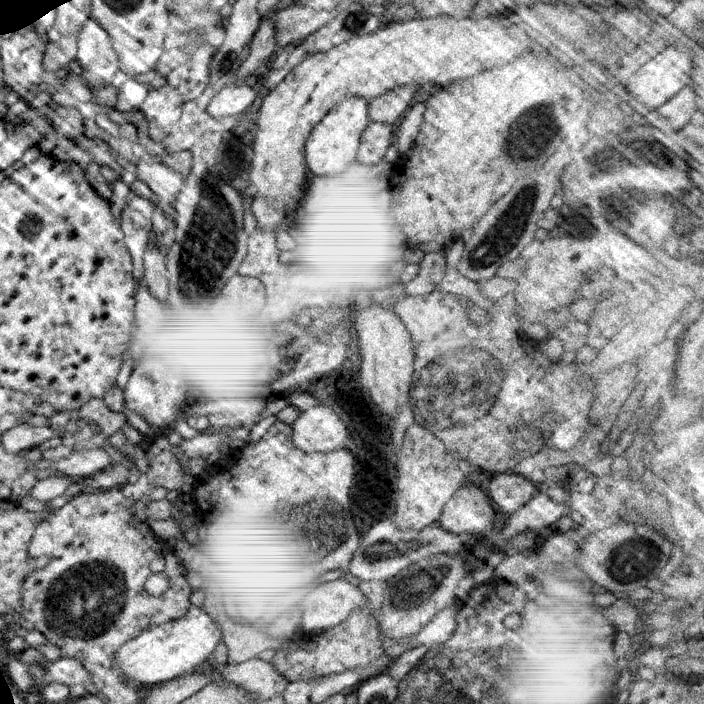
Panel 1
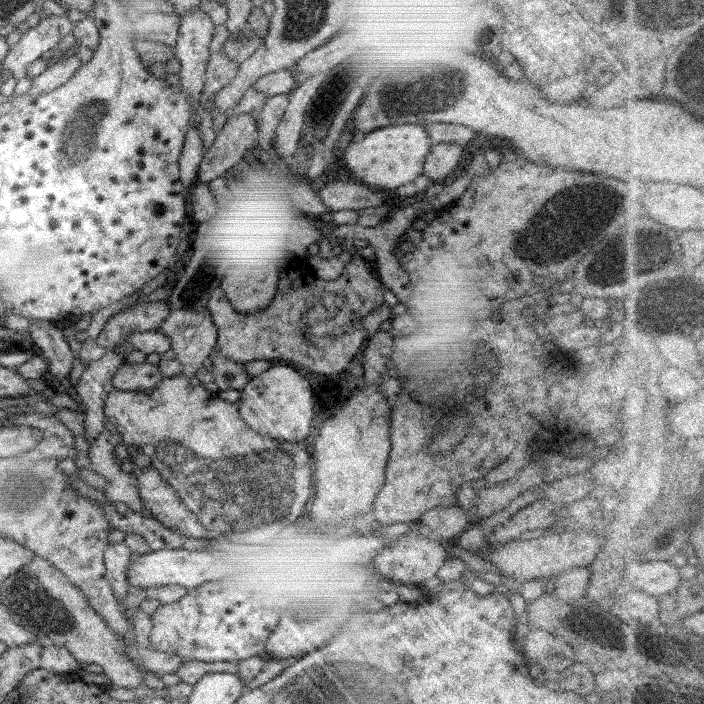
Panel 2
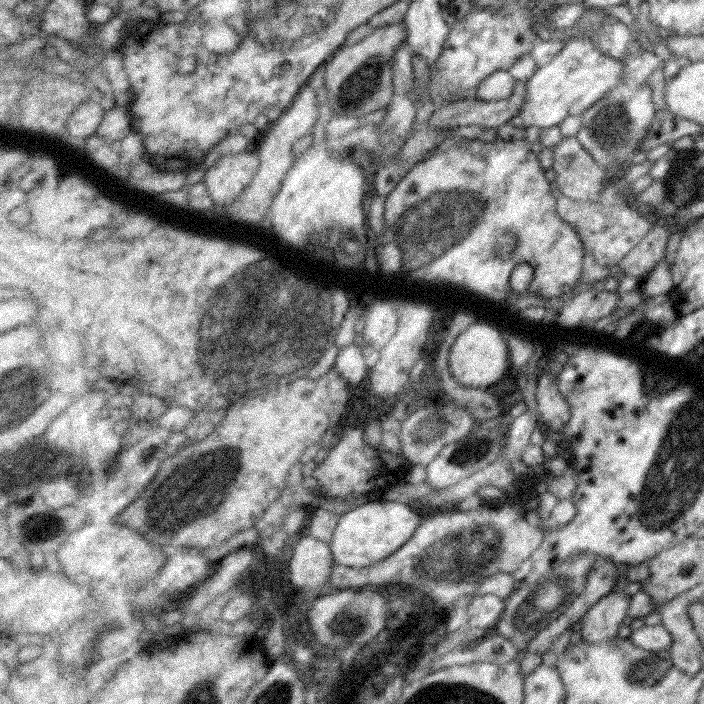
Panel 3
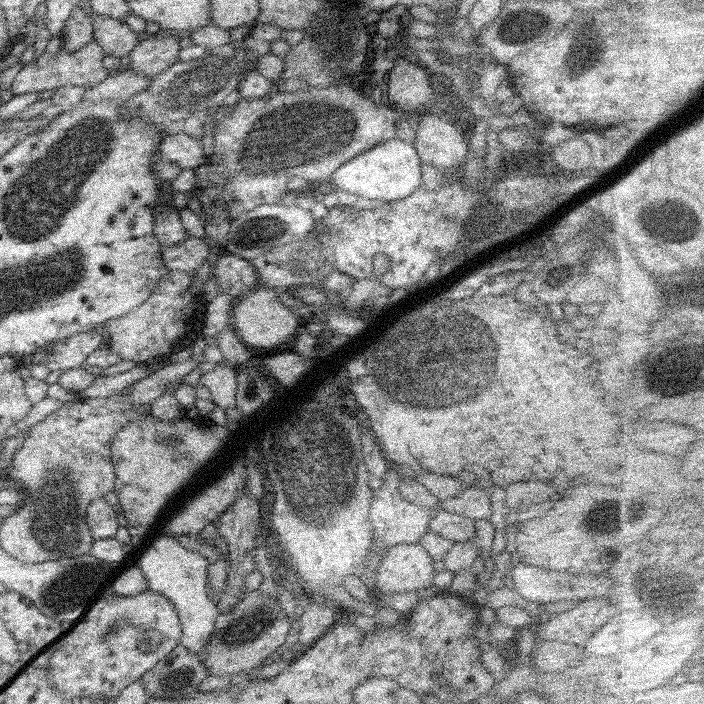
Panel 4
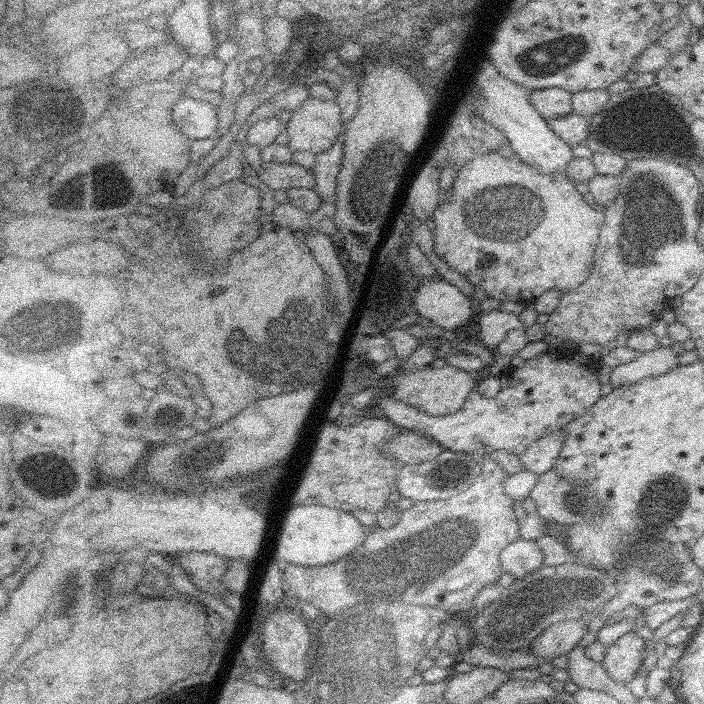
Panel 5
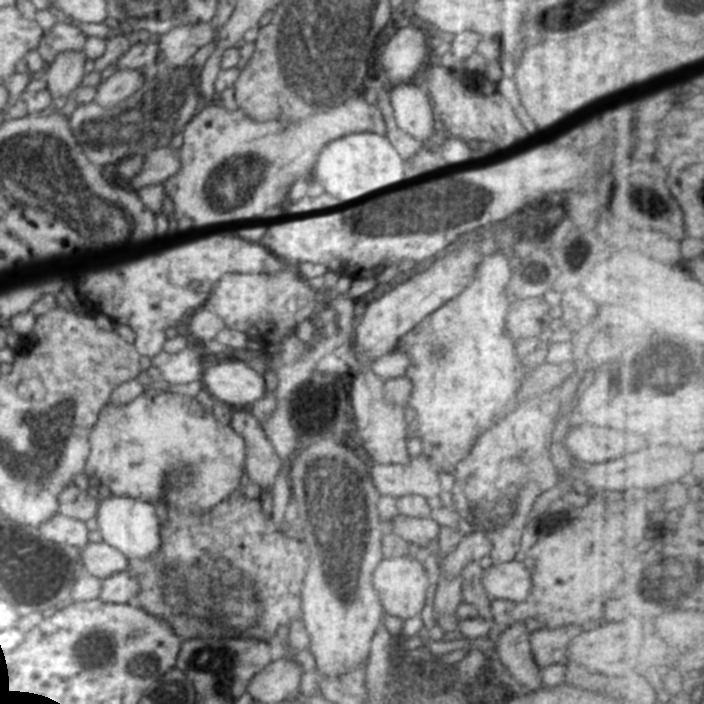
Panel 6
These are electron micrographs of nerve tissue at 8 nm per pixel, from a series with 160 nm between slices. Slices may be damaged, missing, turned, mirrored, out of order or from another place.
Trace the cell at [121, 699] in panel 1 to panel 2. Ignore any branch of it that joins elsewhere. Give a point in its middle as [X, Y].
[26, 499]

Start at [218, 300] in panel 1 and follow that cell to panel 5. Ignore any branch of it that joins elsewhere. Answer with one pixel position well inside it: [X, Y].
[441, 390]

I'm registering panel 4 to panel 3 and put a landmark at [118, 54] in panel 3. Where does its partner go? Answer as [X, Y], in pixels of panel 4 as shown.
[503, 703]

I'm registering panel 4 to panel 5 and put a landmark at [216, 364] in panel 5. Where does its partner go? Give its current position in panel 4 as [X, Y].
[497, 333]

